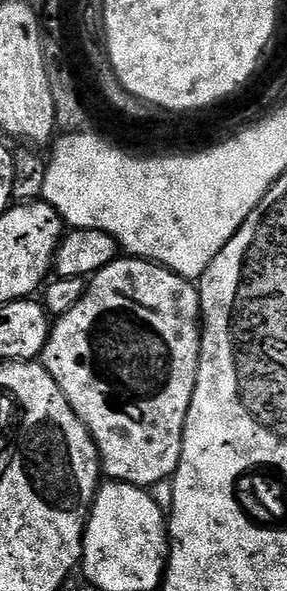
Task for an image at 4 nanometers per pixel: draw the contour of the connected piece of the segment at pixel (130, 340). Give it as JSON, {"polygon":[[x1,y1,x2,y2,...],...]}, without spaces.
{"polygon":[[118,256,114,262,107,264,107,268,103,268,88,279,85,295,81,297,79,304,75,304,75,308,60,315,52,323,49,339,45,350,41,353,40,361,47,368,47,372,51,372,55,384,59,384,63,396,67,396,67,404,71,404,75,416,79,416,79,420,83,420,87,432,96,442,97,451,101,454,101,469,106,479,114,482,126,482,142,488,154,488,153,486,159,485,164,478,165,481,172,479,183,452,185,421,187,412,191,408,191,396,195,392,197,373,199,372,201,316,201,291,190,279,179,276,158,262,148,262,145,258,132,256]]}

